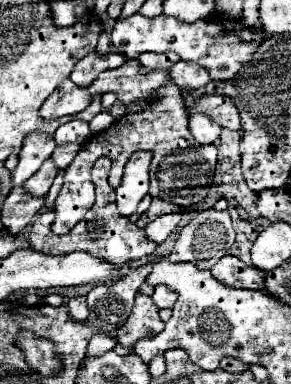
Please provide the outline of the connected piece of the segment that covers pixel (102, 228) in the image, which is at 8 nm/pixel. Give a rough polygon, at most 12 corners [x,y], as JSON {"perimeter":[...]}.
{"perimeter":[[110,159],[92,167],[95,203],[68,234],[34,224],[42,254],[82,250],[112,264],[156,244],[116,210]]}

